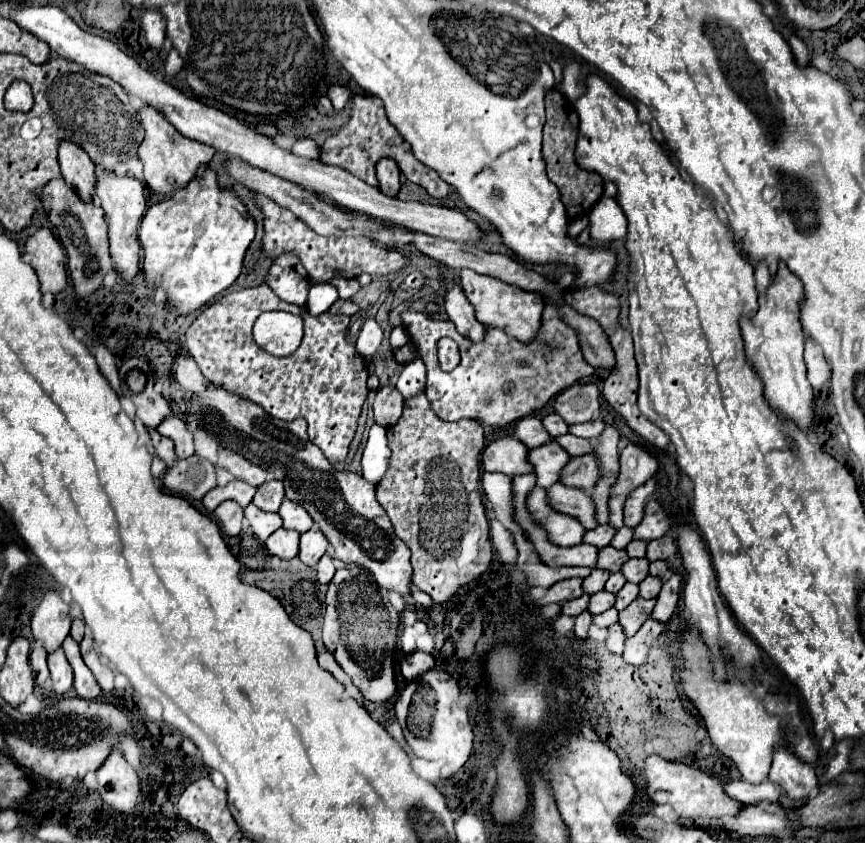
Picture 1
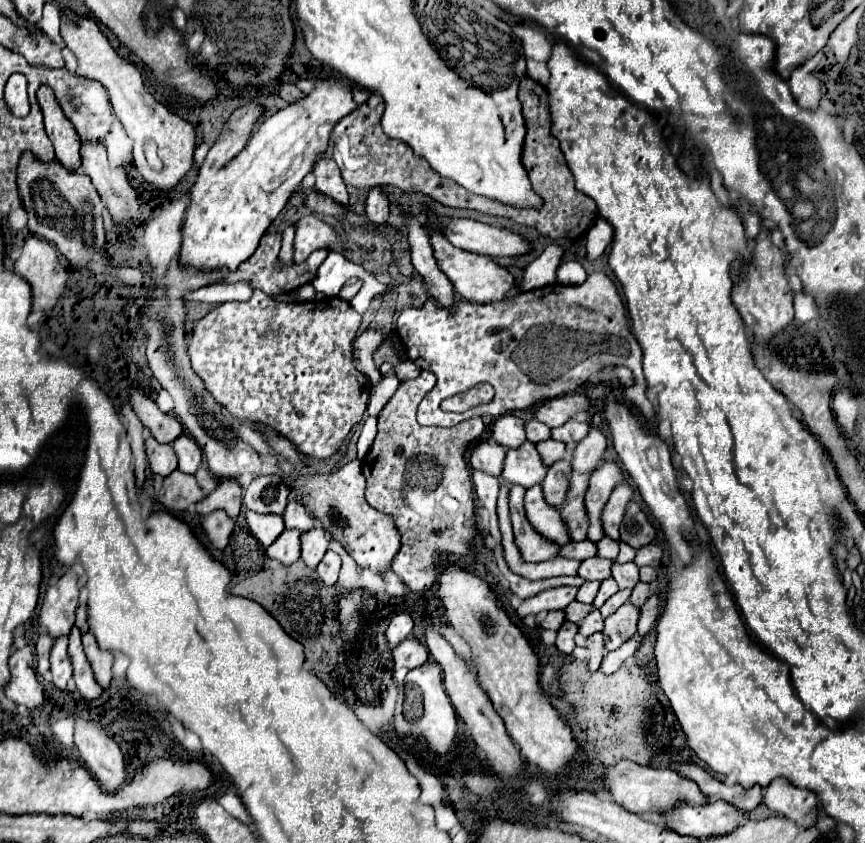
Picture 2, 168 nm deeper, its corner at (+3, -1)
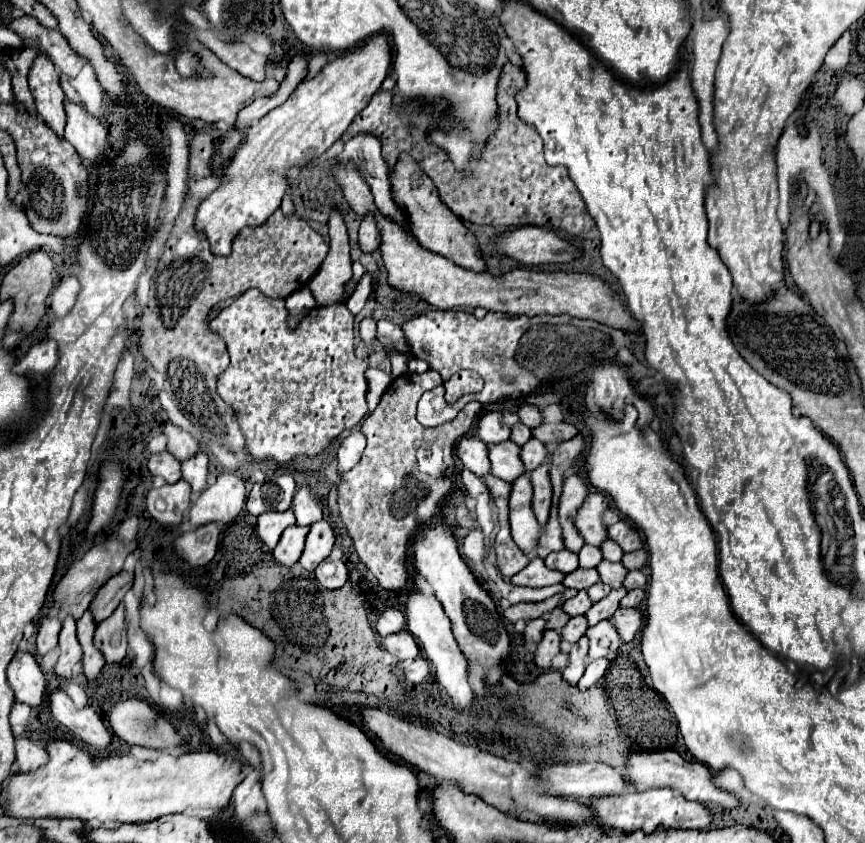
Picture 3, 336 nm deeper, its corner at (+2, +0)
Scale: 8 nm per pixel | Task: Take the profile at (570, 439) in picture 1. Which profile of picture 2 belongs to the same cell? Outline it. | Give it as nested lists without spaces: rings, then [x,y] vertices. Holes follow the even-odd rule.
[[[542,440],[536,444],[536,450],[544,462],[544,466],[550,466],[552,462],[560,460],[564,456],[564,444],[558,442],[558,440]]]

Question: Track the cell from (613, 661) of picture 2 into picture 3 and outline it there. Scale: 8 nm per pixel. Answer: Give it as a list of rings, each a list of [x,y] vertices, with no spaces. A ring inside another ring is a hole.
[[[601,657],[601,659],[591,661],[591,663],[587,665],[587,669],[585,669],[585,675],[583,675],[581,681],[577,683],[579,689],[587,689],[587,687],[595,685],[595,683],[605,675],[605,671],[609,669],[609,663],[611,663],[609,657]]]

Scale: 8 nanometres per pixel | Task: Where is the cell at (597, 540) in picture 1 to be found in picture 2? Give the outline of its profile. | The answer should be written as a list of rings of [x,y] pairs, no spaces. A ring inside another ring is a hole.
[[[582,540],[582,542],[576,542],[576,544],[566,544],[558,550],[558,556],[562,558],[570,558],[570,560],[586,560],[586,558],[592,558],[596,556],[596,544],[594,542],[588,542],[588,540]]]

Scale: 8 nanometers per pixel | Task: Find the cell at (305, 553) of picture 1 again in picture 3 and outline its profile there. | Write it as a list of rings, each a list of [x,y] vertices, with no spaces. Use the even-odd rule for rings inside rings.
[[[317,521],[311,525],[309,535],[305,539],[305,549],[299,559],[299,563],[307,569],[313,571],[329,553],[335,543],[335,531],[327,521]]]

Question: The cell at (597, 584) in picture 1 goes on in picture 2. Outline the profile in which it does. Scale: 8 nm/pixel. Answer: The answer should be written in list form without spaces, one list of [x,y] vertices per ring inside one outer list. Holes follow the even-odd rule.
[[[584,582],[584,584],[578,588],[576,600],[578,600],[578,602],[584,602],[584,604],[592,604],[598,588],[600,588],[600,582]]]

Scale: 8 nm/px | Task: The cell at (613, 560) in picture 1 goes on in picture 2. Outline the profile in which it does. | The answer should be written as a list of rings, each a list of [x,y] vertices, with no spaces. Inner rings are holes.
[[[592,556],[580,564],[578,576],[582,576],[584,580],[606,580],[610,576],[610,566],[612,566],[610,560]]]

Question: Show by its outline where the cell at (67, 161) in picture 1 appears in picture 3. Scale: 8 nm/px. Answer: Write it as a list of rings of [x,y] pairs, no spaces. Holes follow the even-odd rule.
[[[37,57],[29,71],[29,87],[43,121],[63,137],[65,133],[65,93],[59,87],[59,73],[45,57]]]

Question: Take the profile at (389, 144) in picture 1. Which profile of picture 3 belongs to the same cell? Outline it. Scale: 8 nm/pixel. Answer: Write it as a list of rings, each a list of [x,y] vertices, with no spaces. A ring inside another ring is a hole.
[[[505,63],[501,79],[499,79],[499,91],[497,91],[497,103],[501,107],[501,125],[497,129],[497,135],[489,141],[489,147],[483,151],[481,159],[473,165],[487,165],[477,167],[475,173],[463,175],[457,173],[449,157],[437,149],[435,145],[429,145],[425,141],[425,131],[431,121],[425,117],[417,117],[417,127],[425,129],[411,129],[411,119],[415,115],[409,109],[399,109],[391,105],[391,91],[377,91],[371,99],[371,103],[351,121],[349,135],[343,137],[347,141],[349,137],[367,131],[371,135],[377,135],[383,145],[383,159],[389,169],[395,167],[399,155],[407,149],[409,155],[417,159],[417,163],[423,167],[423,171],[431,177],[435,183],[441,201],[459,217],[477,223],[477,225],[495,225],[495,227],[523,227],[523,225],[535,225],[535,227],[547,227],[555,231],[565,231],[569,235],[587,233],[595,227],[595,219],[587,213],[583,199],[575,187],[575,183],[569,179],[569,171],[565,167],[549,167],[543,157],[543,141],[517,115],[517,101],[515,95],[525,87],[525,71],[513,63]]]

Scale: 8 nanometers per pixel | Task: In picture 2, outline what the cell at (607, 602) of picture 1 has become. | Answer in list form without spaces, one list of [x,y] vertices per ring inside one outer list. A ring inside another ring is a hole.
[[[572,602],[572,604],[568,604],[566,608],[564,608],[564,614],[566,614],[566,620],[568,622],[580,622],[588,612],[592,610],[592,604],[580,604],[580,602]]]

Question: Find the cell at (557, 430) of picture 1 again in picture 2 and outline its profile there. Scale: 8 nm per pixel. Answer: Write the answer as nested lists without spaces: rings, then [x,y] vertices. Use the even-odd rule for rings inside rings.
[[[530,420],[526,424],[526,438],[530,442],[540,442],[540,440],[548,440],[550,438],[550,428],[546,424],[540,424],[538,420]]]

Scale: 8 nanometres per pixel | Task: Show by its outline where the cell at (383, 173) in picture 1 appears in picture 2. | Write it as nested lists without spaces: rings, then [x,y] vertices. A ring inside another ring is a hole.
[[[372,188],[370,194],[368,194],[368,200],[366,200],[366,218],[368,218],[368,224],[372,224],[374,228],[386,224],[388,220],[388,198],[386,194],[382,194],[378,188]]]

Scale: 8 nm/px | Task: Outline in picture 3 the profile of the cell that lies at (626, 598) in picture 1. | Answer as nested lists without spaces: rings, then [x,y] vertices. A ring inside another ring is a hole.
[[[621,587],[621,589],[611,591],[605,599],[601,599],[601,601],[593,603],[593,607],[587,611],[589,625],[593,627],[593,625],[597,625],[597,623],[599,623],[599,621],[603,621],[603,619],[611,619],[611,617],[613,617],[613,613],[619,609],[619,601],[623,599],[623,595],[625,595],[625,593],[627,593],[627,591],[625,591],[625,587]]]

